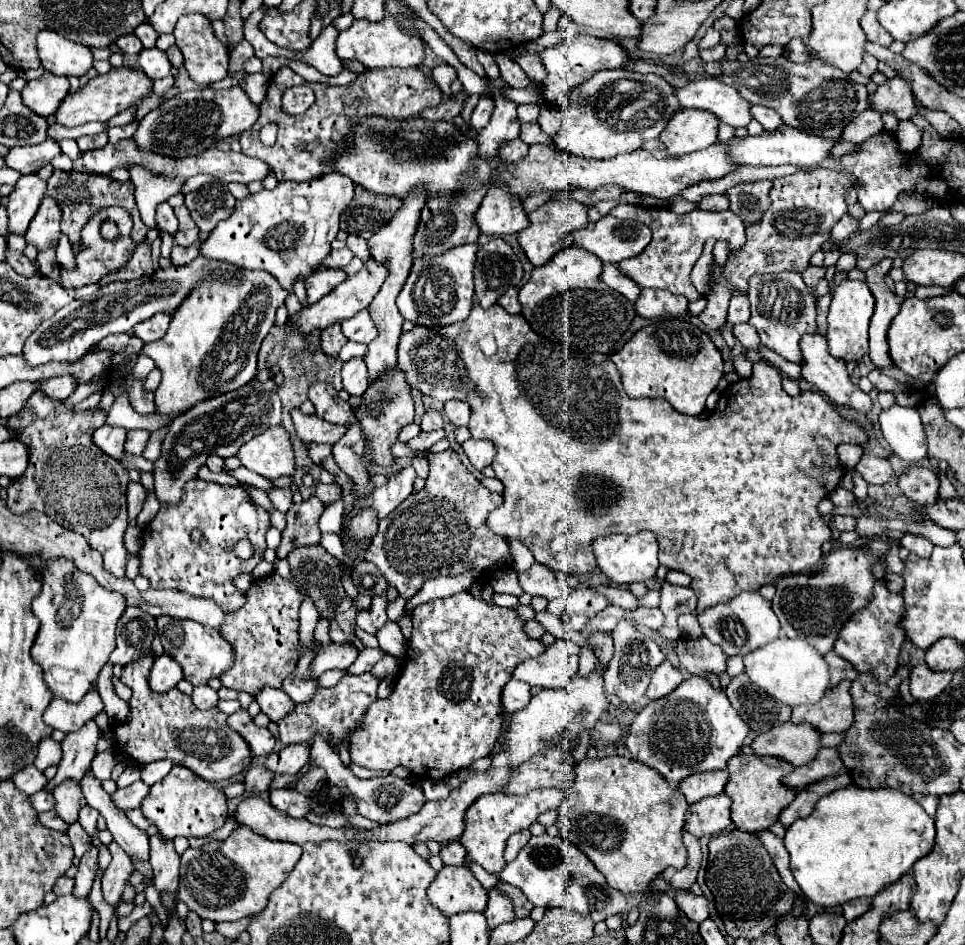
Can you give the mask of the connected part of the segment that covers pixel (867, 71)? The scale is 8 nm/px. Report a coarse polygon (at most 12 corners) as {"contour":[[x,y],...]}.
{"contour":[[864,54],[862,64],[856,72],[872,78],[878,70],[878,60],[870,54]]}

